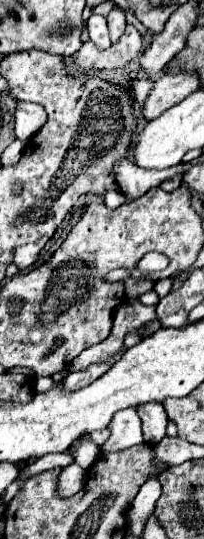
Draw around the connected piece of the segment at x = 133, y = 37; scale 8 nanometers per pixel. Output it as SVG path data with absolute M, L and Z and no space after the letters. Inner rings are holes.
M127 26L119 44L111 44L109 48L100 50L88 40L73 58L85 70L115 70L135 60L141 54L141 50L143 44L139 32L133 26Z

